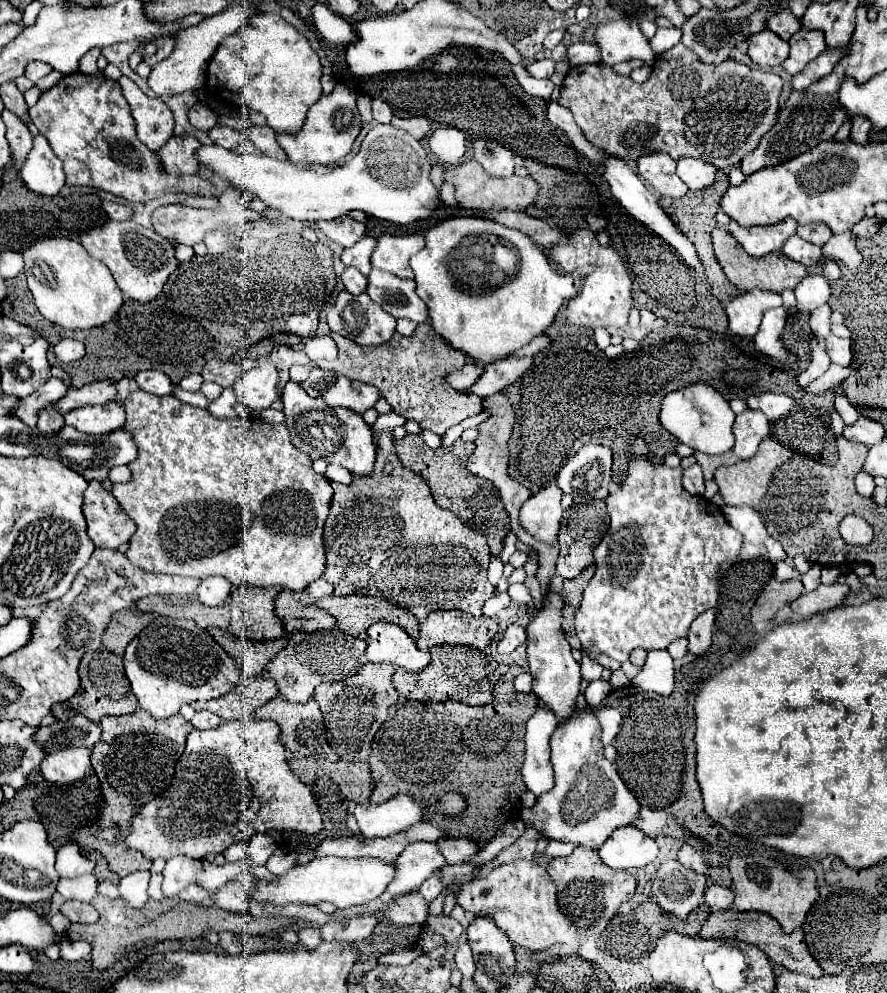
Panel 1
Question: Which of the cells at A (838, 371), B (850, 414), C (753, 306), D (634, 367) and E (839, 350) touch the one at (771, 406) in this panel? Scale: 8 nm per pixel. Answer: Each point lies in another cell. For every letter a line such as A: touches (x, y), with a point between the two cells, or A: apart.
A: apart
B: apart
C: apart
D: touches (768, 391)
E: apart

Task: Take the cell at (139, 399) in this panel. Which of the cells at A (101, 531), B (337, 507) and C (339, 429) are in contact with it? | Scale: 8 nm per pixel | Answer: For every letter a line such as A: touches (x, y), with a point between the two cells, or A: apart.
A: touches (125, 513)
B: touches (323, 528)
C: touches (294, 445)

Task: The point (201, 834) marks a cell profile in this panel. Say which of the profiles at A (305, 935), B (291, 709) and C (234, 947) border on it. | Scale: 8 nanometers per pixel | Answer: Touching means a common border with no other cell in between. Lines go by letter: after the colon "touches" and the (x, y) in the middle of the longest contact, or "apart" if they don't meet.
A: apart
B: touches (277, 725)
C: apart

